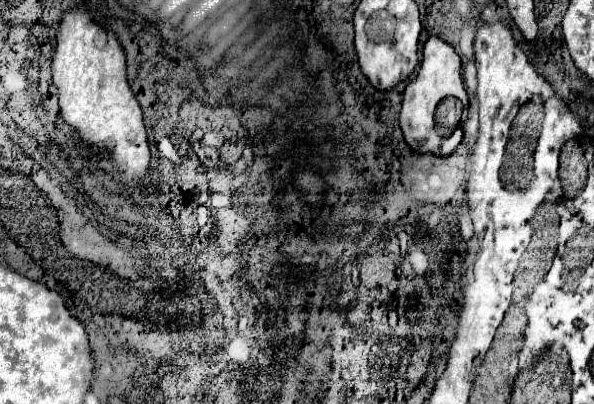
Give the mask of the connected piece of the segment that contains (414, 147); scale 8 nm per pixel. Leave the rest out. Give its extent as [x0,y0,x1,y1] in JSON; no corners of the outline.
[399,37,467,157]

